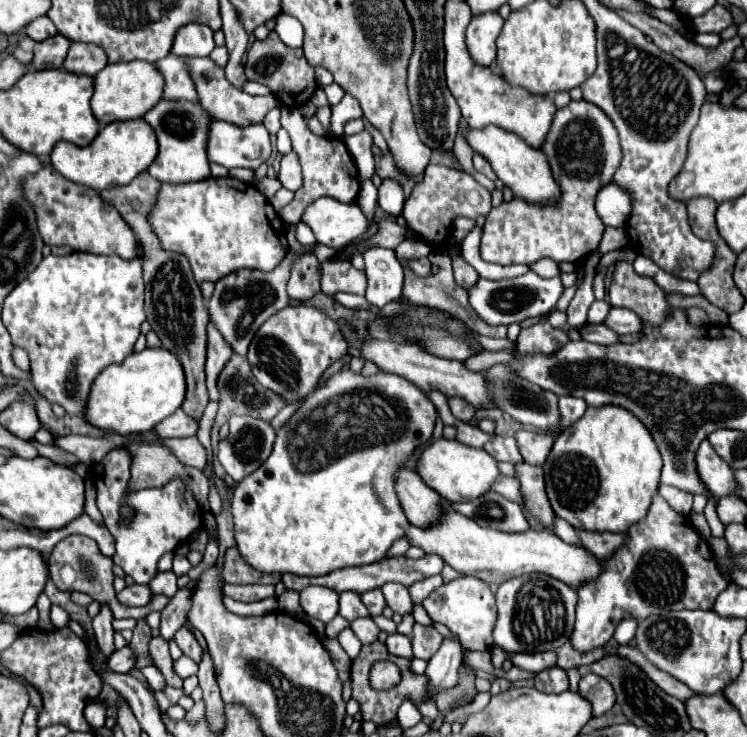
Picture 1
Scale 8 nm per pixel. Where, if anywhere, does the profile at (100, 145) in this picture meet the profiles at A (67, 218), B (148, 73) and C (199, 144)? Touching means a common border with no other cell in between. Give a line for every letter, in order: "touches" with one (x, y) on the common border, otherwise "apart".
A: touches (69, 179)
B: touches (121, 120)
C: touches (156, 141)

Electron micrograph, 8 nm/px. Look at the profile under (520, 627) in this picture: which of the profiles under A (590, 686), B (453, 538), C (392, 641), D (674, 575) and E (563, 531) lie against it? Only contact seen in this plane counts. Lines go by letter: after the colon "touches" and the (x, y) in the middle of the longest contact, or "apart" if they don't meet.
A: apart
B: touches (540, 574)
C: apart
D: touches (575, 614)
E: apart

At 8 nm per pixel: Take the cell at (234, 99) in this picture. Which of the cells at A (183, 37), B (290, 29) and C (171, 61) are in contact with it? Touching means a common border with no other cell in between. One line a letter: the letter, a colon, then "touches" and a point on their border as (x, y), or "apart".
A: touches (195, 56)
B: apart
C: touches (191, 79)

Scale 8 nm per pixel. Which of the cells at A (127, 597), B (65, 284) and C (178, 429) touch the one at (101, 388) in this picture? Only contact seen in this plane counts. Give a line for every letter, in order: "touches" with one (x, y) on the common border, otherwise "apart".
A: apart
B: touches (97, 376)
C: touches (166, 417)

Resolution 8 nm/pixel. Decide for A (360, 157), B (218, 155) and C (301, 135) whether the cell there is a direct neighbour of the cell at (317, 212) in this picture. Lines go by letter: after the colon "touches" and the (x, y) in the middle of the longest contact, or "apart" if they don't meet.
A: apart
B: apart
C: touches (322, 197)

